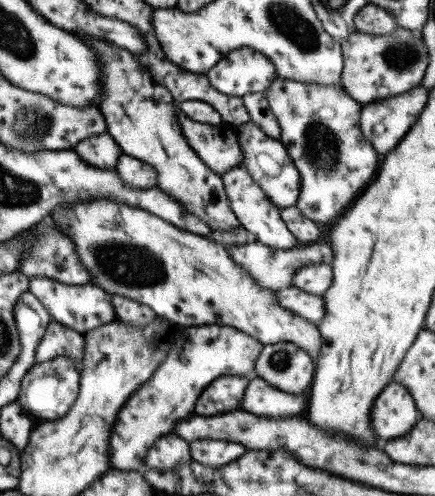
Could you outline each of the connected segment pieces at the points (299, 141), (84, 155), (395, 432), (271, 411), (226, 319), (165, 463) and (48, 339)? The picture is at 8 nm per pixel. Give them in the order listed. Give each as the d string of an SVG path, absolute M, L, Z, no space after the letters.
M282 77L276 78L264 93L281 128L279 141L300 173L301 193L296 207L314 222L334 223L372 183L379 170L379 152L366 140L359 125L362 104L350 97L342 84L298 83Z
M107 132L81 140L73 150L88 165L102 169L115 169L118 158L123 153L112 135Z
M396 380L382 389L370 414L371 430L380 444L408 435L419 420L412 394Z
M253 375L244 392L242 410L264 418L282 419L303 414L308 400L307 392L290 394Z
M103 198L90 203L77 203L68 209L57 209L46 221L61 230L76 245L80 261L92 275L90 284L102 287L111 295L118 294L136 300L150 307L158 316L185 327L204 324L232 326L256 338L263 345L292 342L306 350L314 360L319 358L323 344L319 327L282 307L278 303L276 291L256 283L254 277L232 259L222 243L176 228L170 222L140 208Z
M173 433L158 438L146 456L146 464L158 470L178 468L180 462L188 462L188 460L190 460L188 444Z
M51 320L36 349L36 363L52 360L58 356L70 357L74 359L76 368L82 368L84 336L72 328Z

